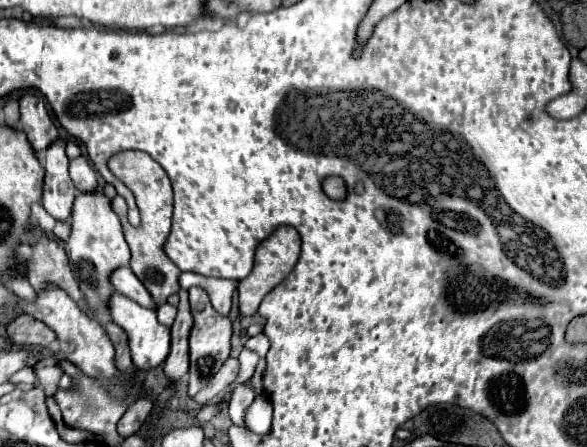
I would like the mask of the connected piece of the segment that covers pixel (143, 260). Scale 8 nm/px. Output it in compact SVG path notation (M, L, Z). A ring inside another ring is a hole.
M121 151L121 153L113 155L109 159L109 169L121 181L125 181L125 185L135 193L137 205L139 205L139 211L141 211L141 227L133 227L127 221L127 203L125 203L125 199L121 199L121 197L113 199L113 209L121 217L125 239L127 239L127 243L131 247L129 267L139 277L139 281L147 287L153 301L157 305L163 305L169 295L179 291L177 279L181 275L179 267L163 251L163 243L165 243L165 237L169 235L171 215L173 215L173 188L171 181L167 177L167 173L161 169L161 165L155 163L143 151Z

